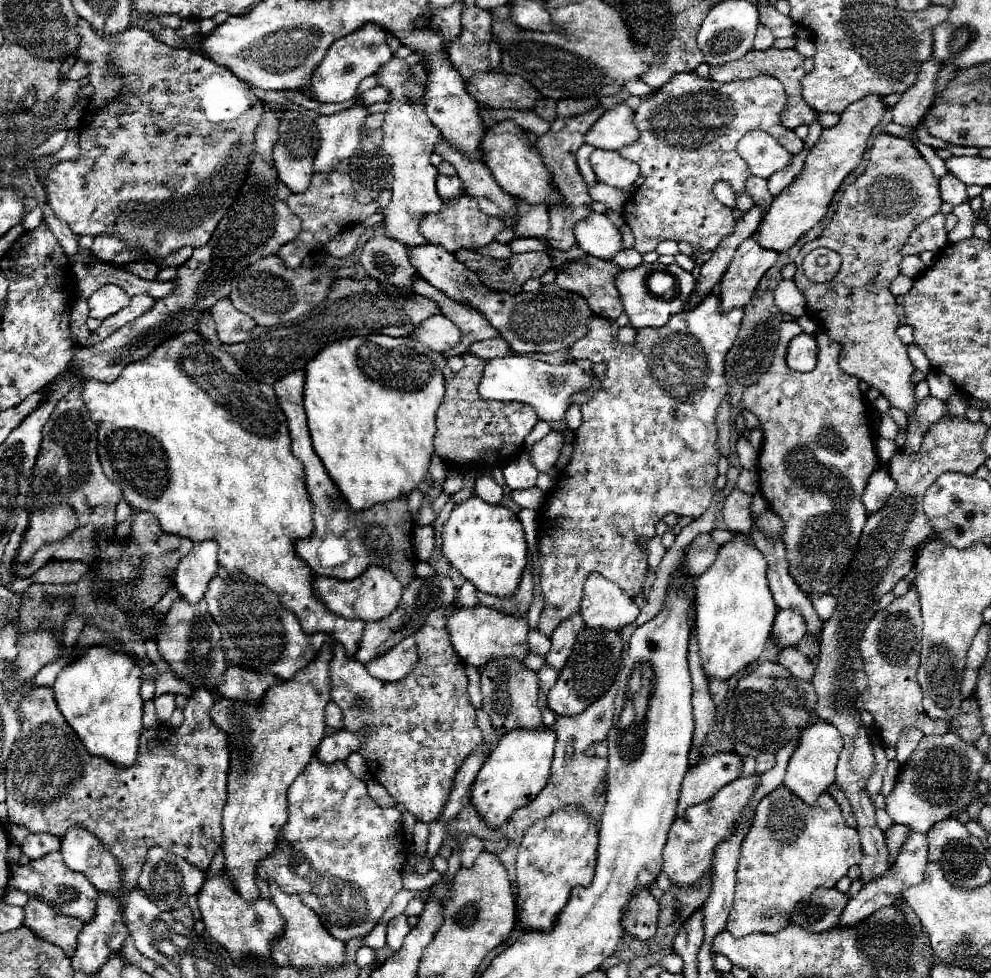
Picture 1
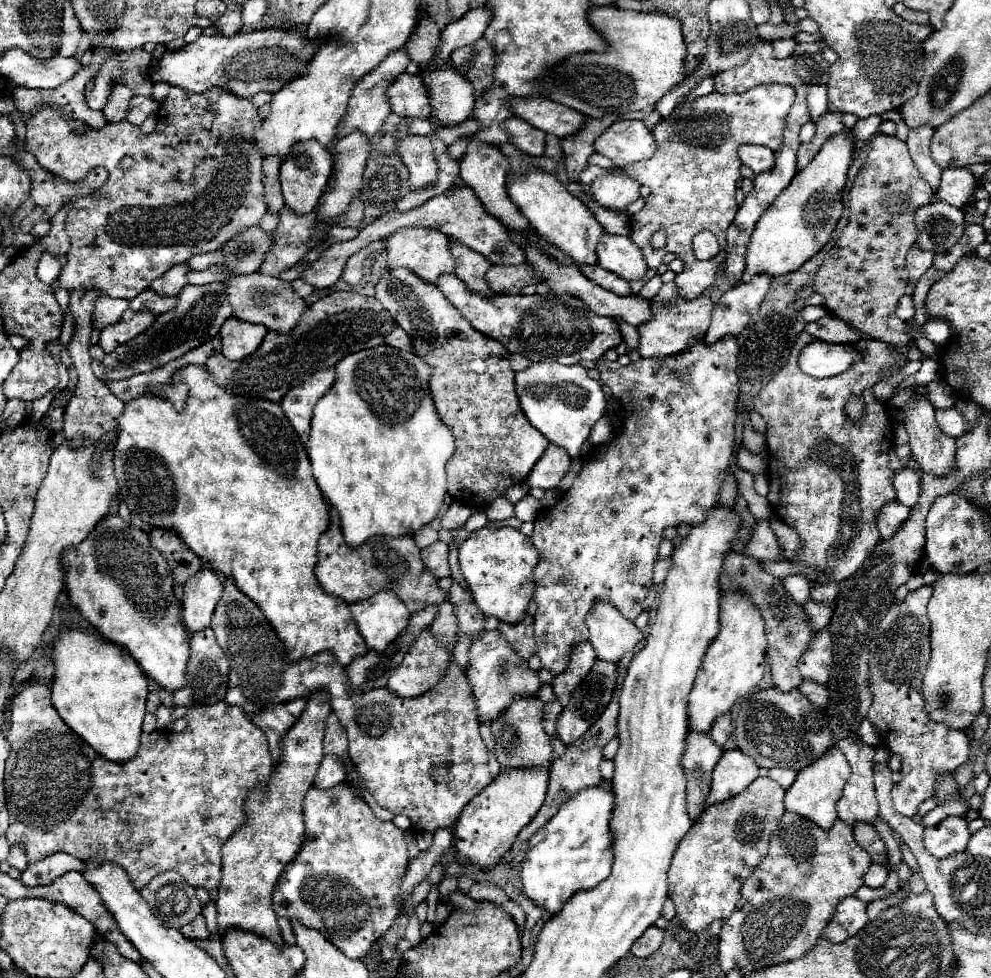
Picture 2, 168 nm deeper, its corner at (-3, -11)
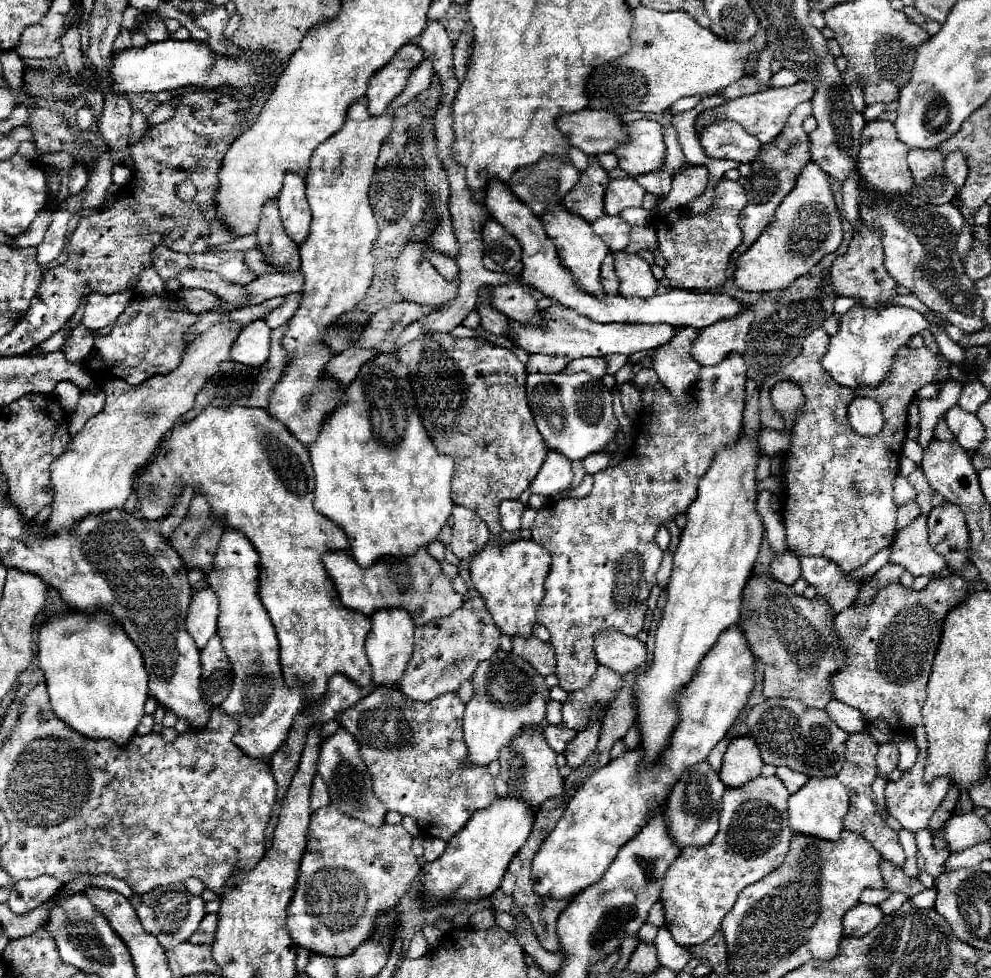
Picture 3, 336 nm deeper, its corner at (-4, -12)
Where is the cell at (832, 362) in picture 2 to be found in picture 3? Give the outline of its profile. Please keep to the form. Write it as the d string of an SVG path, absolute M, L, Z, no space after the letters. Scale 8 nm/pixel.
M855 304L851 310L839 316L839 332L831 336L829 350L823 356L823 368L833 376L833 380L845 388L877 386L885 382L891 372L897 352L909 344L909 340L923 329L929 329L935 337L940 352L952 364L960 364L965 359L965 350L956 344L944 331L933 323L927 322L917 310L907 306L887 306L887 308L865 308Z

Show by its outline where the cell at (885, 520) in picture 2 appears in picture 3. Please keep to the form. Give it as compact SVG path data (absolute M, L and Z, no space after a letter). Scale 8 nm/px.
M915 518L891 544L891 562L903 566L913 576L933 576L947 568L945 560L931 548L927 538L927 518Z

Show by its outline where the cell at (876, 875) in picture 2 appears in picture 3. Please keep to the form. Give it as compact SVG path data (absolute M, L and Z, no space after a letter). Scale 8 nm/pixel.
M867 888L863 894L861 894L861 902L865 902L865 904L881 904L883 900L887 900L889 898L889 890L887 888L883 888L883 890L871 890L871 888Z

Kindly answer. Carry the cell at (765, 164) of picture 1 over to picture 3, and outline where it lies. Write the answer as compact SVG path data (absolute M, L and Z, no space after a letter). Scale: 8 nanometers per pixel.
M715 120L697 130L703 152L709 158L729 158L737 162L753 162L761 142L747 134L733 120Z

